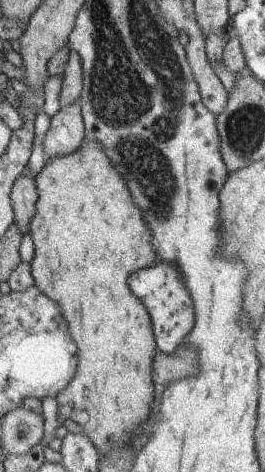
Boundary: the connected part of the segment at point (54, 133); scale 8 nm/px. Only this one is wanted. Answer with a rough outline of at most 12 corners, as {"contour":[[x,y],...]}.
{"contour":[[78,99],[51,118],[46,161],[79,150],[85,126]]}

